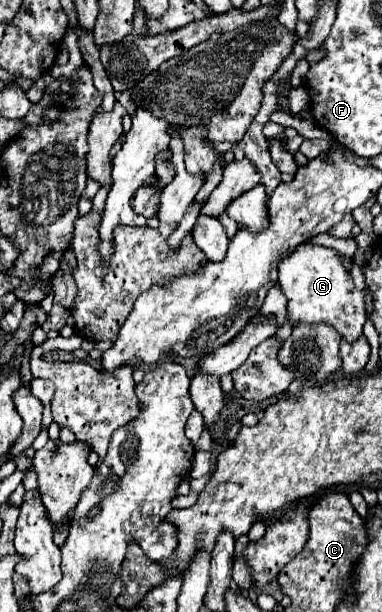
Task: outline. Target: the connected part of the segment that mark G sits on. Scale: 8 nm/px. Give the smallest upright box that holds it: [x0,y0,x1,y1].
[278,243,366,343]

